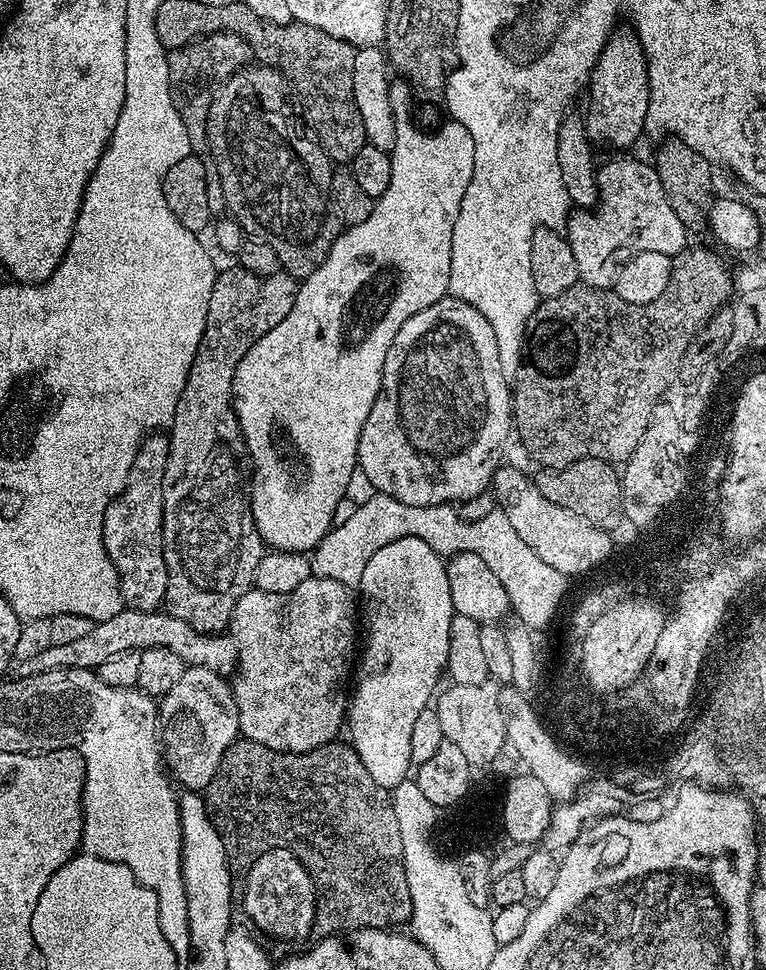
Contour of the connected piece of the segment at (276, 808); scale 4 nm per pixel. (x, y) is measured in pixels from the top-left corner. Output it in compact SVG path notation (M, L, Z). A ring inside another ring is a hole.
M237 738L226 750L220 763L220 769L217 770L215 778L211 780L206 789L206 795L208 795L207 819L211 820L216 827L216 833L224 847L223 859L232 856L232 862L226 867L236 868L236 872L244 872L244 868L248 868L248 864L252 864L252 860L256 860L256 856L260 856L260 852L264 852L264 848L272 848L272 844L284 844L284 848L296 848L296 852L300 852L300 856L304 856L304 864L308 864L308 868L312 868L312 876L316 876L316 888L320 888L320 906L317 910L316 924L324 927L325 933L347 934L355 932L358 928L391 929L393 926L407 925L412 914L410 890L407 889L401 831L394 816L394 806L389 789L378 786L378 782L374 782L374 778L370 778L366 766L362 766L362 758L358 758L351 743L340 743L323 744L313 752L293 754L276 752L253 740Z

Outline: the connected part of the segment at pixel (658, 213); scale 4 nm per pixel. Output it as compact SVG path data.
M612 160L609 164L601 163L596 169L596 185L598 186L598 194L596 195L596 206L591 210L576 210L569 215L566 221L566 235L570 250L574 250L574 262L578 262L578 274L580 280L585 284L594 286L595 288L611 289L615 285L617 276L620 275L620 269L624 267L626 261L632 259L633 256L642 254L643 252L657 252L658 254L666 254L675 257L689 247L688 235L689 229L686 228L677 214L674 214L674 207L670 206L667 200L666 191L662 188L662 182L656 173L655 167L651 163L648 164L644 160Z

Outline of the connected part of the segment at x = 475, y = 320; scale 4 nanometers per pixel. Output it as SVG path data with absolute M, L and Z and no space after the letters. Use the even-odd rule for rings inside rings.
M445 298L434 302L434 306L426 310L414 313L410 318L406 318L406 322L402 322L402 330L398 330L390 346L390 354L386 356L380 393L370 410L370 418L366 420L366 426L362 428L356 462L359 471L361 473L364 471L365 478L376 487L373 489L379 495L389 496L398 502L406 502L410 506L455 505L456 500L472 500L492 488L496 469L502 464L500 451L508 440L508 432L510 436L513 428L512 388L509 377L505 376L502 370L502 362L498 362L498 338L494 338L494 329L491 328L490 322L486 322L486 318L482 318L482 314L478 314L473 304L455 298Z

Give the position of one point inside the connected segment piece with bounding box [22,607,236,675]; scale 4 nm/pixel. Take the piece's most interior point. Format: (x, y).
(130, 630)

